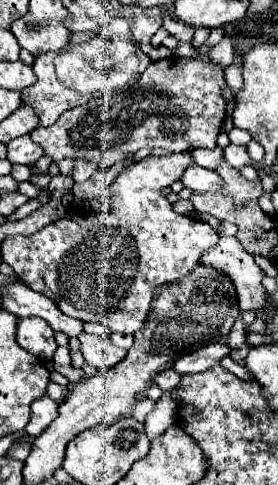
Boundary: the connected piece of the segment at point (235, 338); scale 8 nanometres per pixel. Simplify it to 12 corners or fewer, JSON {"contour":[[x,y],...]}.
{"contour":[[242,311],[230,331],[228,347],[242,347],[246,341]]}

